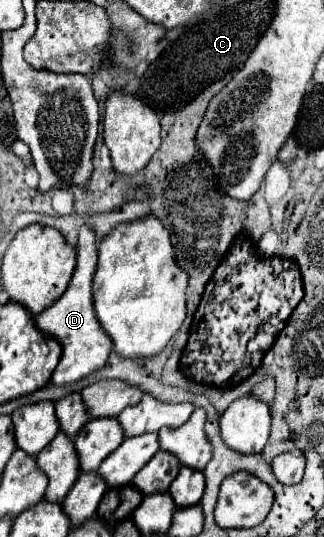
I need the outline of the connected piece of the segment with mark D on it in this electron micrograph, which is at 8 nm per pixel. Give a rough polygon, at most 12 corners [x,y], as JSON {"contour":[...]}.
{"contour":[[81,226],[67,292],[35,318],[63,346],[61,386],[99,370],[113,350],[95,316],[97,234]]}

